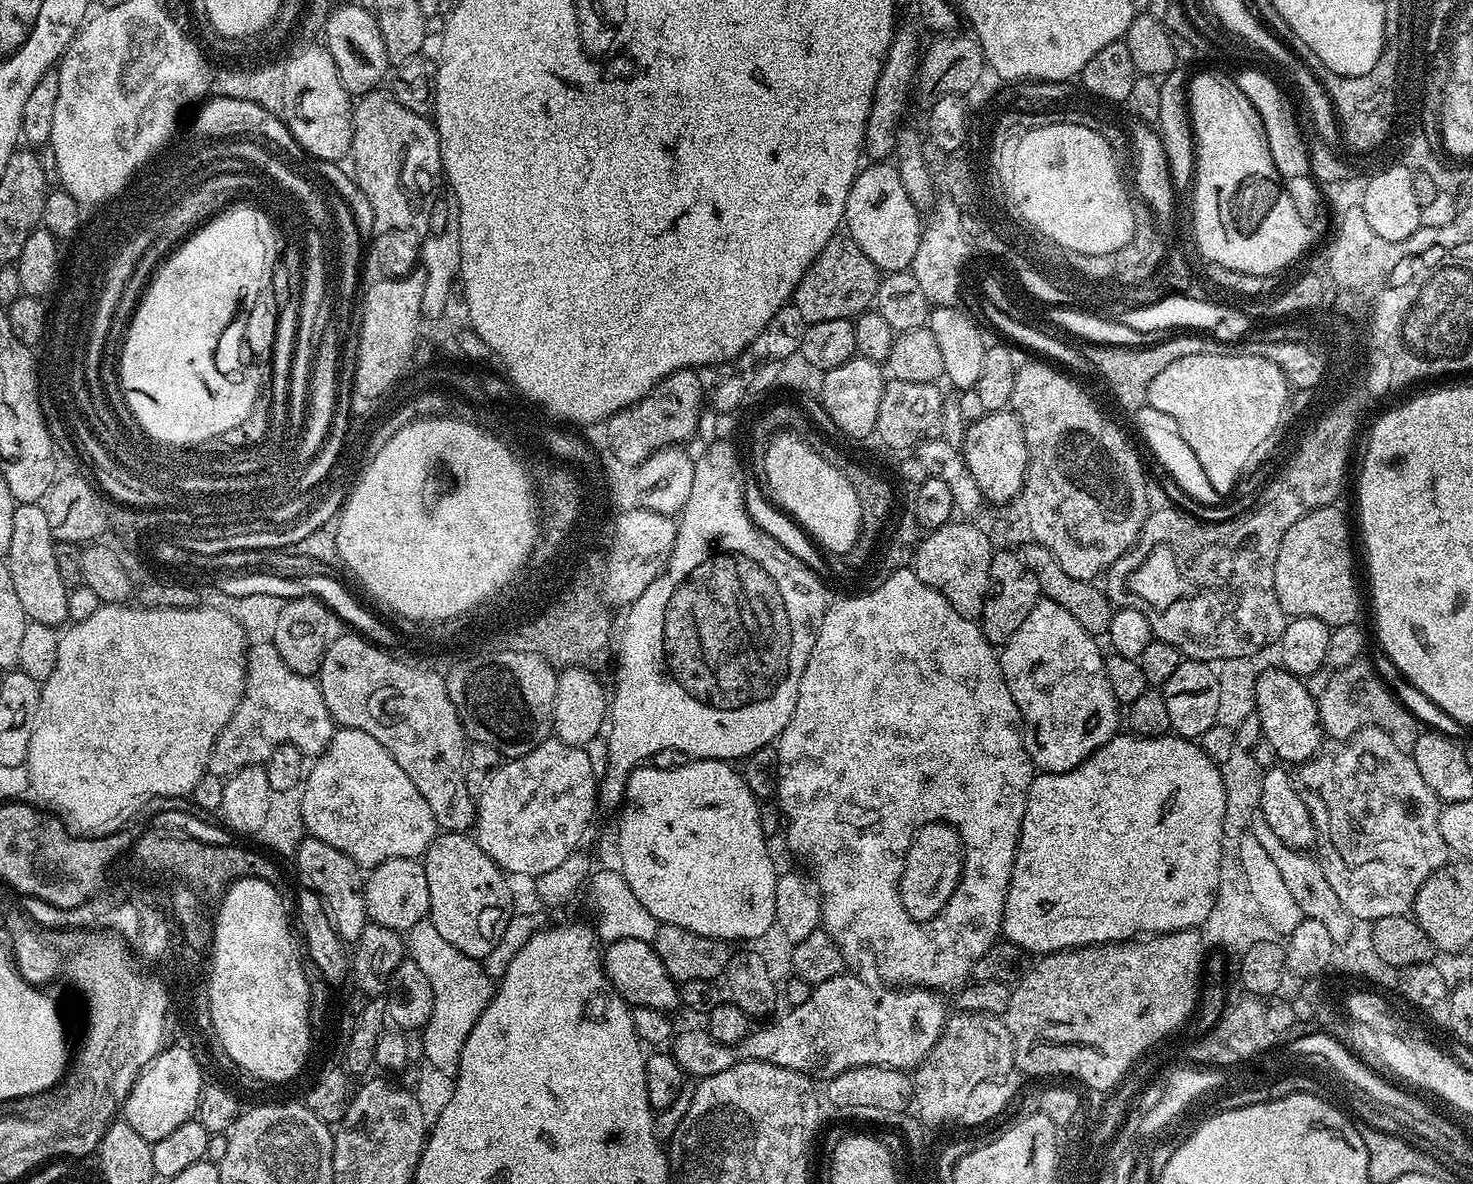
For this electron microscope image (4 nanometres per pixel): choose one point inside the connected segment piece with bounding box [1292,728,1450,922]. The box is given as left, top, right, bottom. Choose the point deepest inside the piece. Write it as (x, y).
(1382, 880)

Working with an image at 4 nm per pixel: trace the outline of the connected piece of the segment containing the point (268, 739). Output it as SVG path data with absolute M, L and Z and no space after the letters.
M270 640L258 642L253 647L251 645L246 652L244 693L227 726L219 732L219 737L215 740L209 767L214 770L239 770L246 765L263 765L267 763L273 750L284 744L292 744L305 756L314 758L332 740L333 732L328 728L326 720L328 716L324 716L327 711L319 685L311 677L300 676L290 670Z

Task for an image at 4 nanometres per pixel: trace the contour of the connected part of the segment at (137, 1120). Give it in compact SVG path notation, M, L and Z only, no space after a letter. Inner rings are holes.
M168 1051L167 1054L156 1060L156 1065L147 1066L140 1072L140 1084L134 1085L130 1094L124 1099L122 1118L130 1126L134 1126L137 1134L142 1134L150 1142L166 1138L182 1122L196 1116L196 1107L200 1101L195 1094L198 1073L196 1063L188 1056L188 1052Z

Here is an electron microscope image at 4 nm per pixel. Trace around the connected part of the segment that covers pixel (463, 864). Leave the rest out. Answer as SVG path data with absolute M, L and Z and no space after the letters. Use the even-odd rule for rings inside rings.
M441 831L424 853L422 863L426 870L426 883L430 886L428 910L435 929L454 946L455 950L460 950L470 959L482 962L498 944L514 915L512 888L508 885L509 877L481 850L478 841L468 832Z

